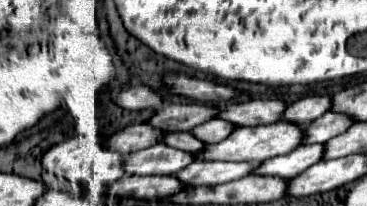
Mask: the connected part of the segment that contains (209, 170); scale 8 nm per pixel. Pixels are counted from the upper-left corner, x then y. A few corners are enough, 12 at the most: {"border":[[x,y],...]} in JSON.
{"border":[[196,159],[176,173],[190,187],[220,185],[254,171],[252,163]]}

